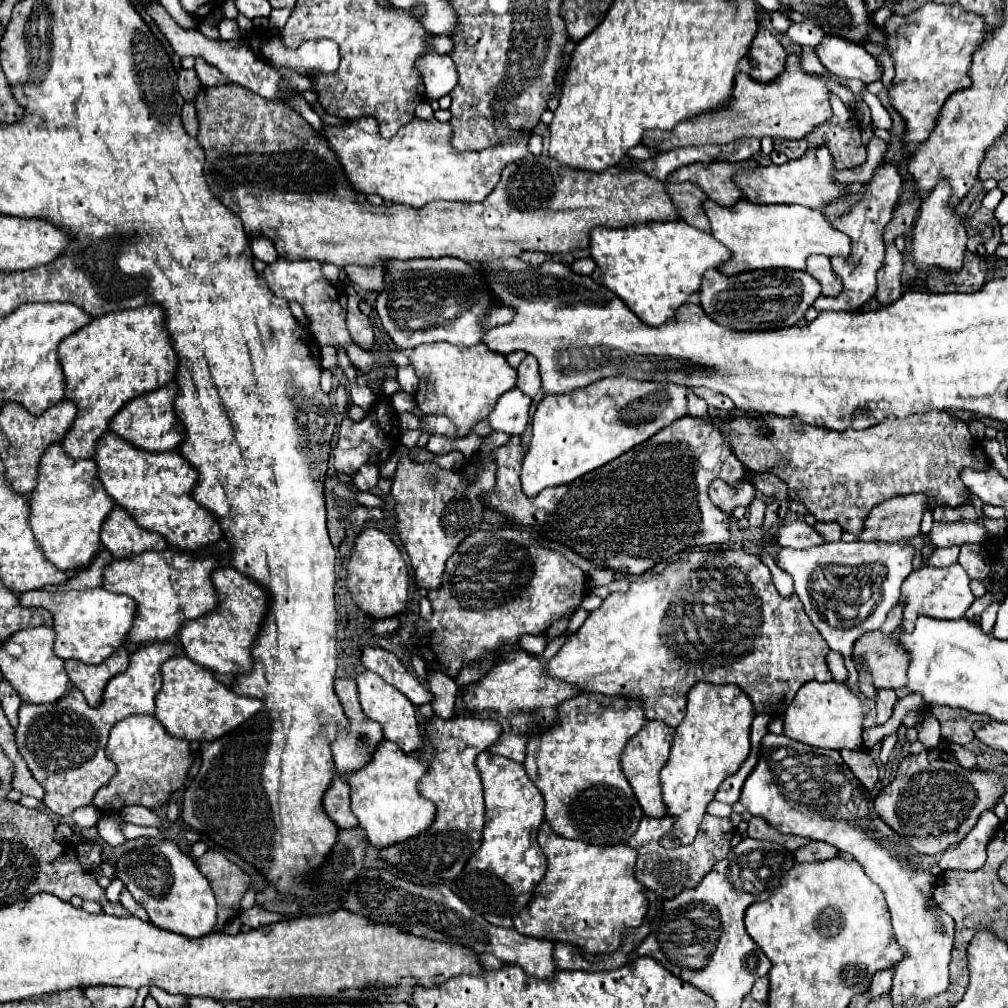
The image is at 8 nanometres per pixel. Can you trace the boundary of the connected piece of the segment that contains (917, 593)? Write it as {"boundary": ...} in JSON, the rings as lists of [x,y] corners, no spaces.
{"boundary":[[[951,564],[947,568],[923,566],[915,570],[911,576],[907,576],[901,588],[901,598],[899,598],[899,604],[903,606],[903,620],[901,620],[903,626],[901,628],[905,632],[911,632],[915,628],[917,616],[931,616],[937,620],[961,618],[973,602],[973,592],[969,588],[969,582],[971,578],[961,568],[961,564]]]}

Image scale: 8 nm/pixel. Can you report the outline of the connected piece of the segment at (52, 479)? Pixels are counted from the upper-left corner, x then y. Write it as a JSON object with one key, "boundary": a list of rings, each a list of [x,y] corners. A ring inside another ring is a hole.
{"boundary":[[[61,444],[49,446],[41,456],[37,486],[27,498],[29,526],[45,560],[61,572],[87,566],[97,556],[101,524],[115,506],[95,474],[97,464],[93,460],[73,460],[63,452]]]}

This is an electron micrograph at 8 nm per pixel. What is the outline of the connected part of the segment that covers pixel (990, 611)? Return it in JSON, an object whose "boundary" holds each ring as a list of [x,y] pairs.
{"boundary":[[[991,604],[983,614],[981,614],[981,630],[983,632],[987,632],[987,634],[991,634],[991,630],[993,630],[993,624],[995,624],[995,618],[997,618],[997,608],[999,608],[999,604]]]}

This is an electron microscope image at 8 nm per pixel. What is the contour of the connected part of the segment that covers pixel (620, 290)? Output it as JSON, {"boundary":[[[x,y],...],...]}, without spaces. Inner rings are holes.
{"boundary":[[[681,220],[647,222],[625,228],[597,226],[589,244],[595,270],[591,278],[619,296],[627,308],[647,326],[661,326],[685,300],[701,288],[703,272],[731,258],[731,252],[711,234],[691,228]]]}

